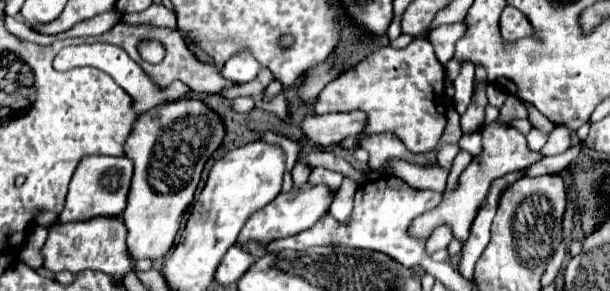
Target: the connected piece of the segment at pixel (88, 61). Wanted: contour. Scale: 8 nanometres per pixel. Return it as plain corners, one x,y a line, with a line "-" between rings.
92,43
92,45
78,45
78,47
66,47
62,49
56,59
54,59
54,69
58,71
70,71
74,67
84,67
84,65
92,65
96,69
102,69
106,71
126,93
130,93
132,98
132,108
135,112
141,114
149,111
158,103
166,101
166,99
178,99
178,97
184,97
190,93
190,87
184,85
182,81
174,81
172,85
168,85
164,91
154,85
154,81
150,81
150,77
124,53
124,49
120,47
114,47
114,45
108,45
108,43

